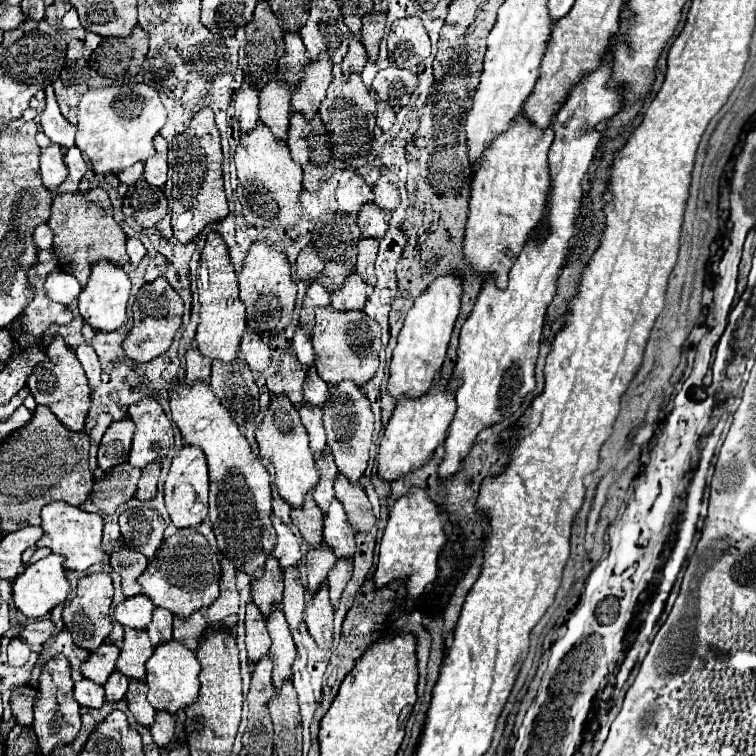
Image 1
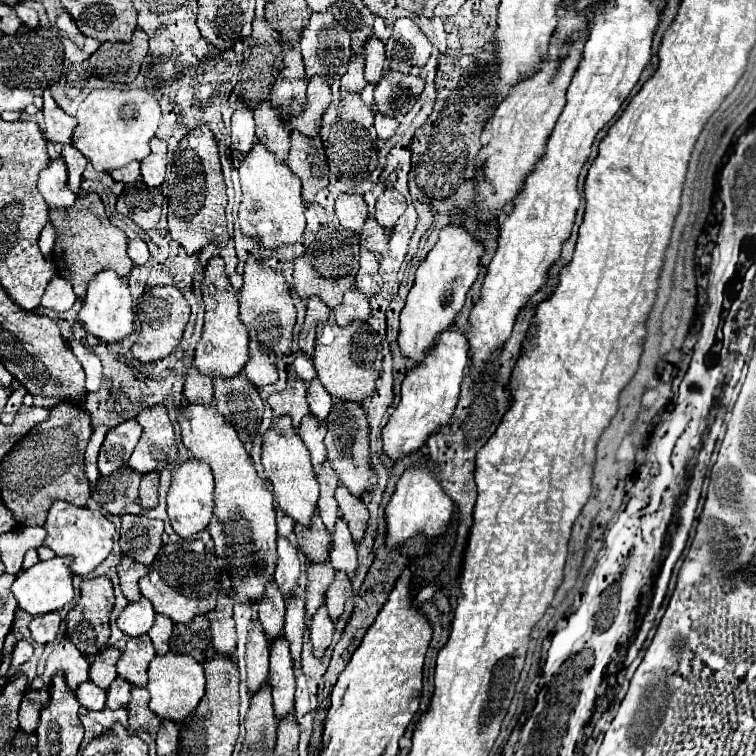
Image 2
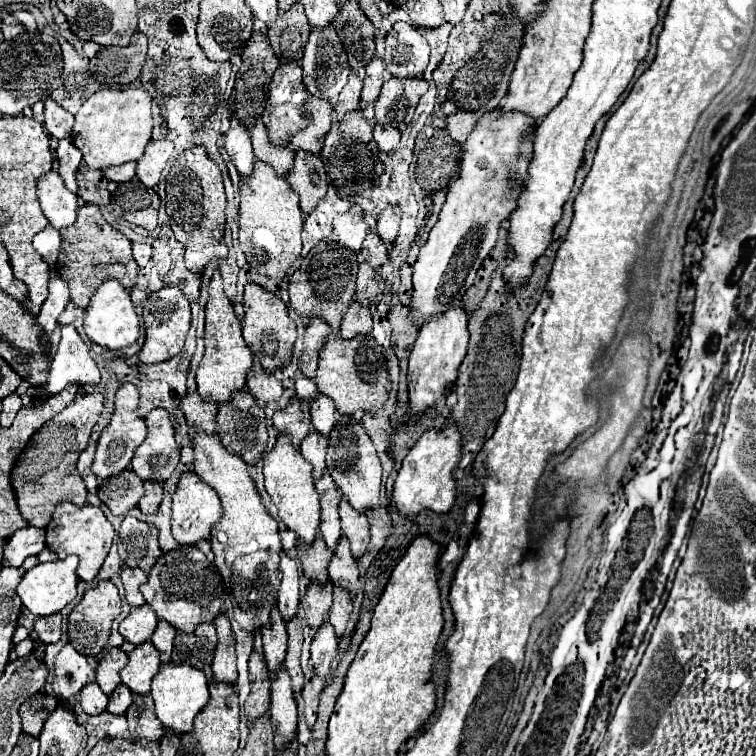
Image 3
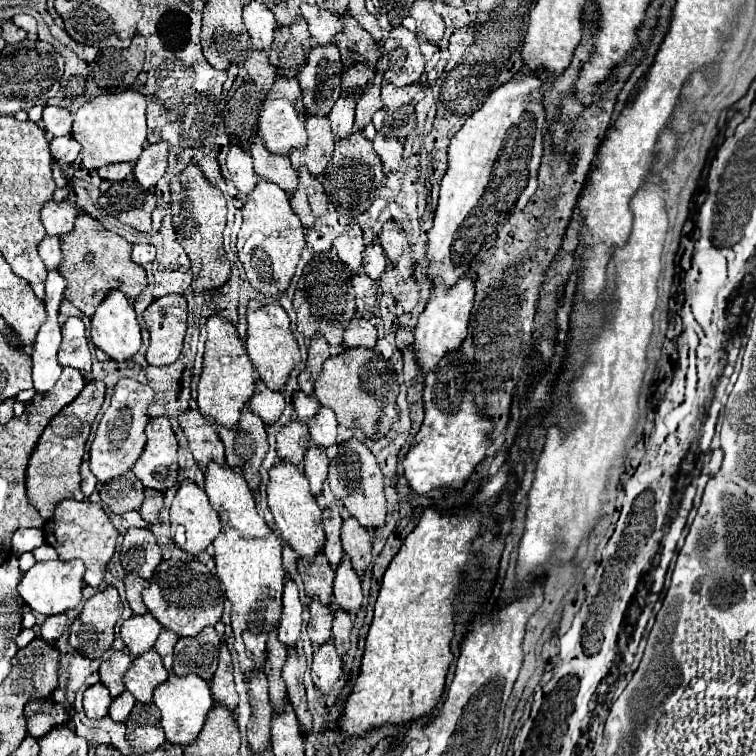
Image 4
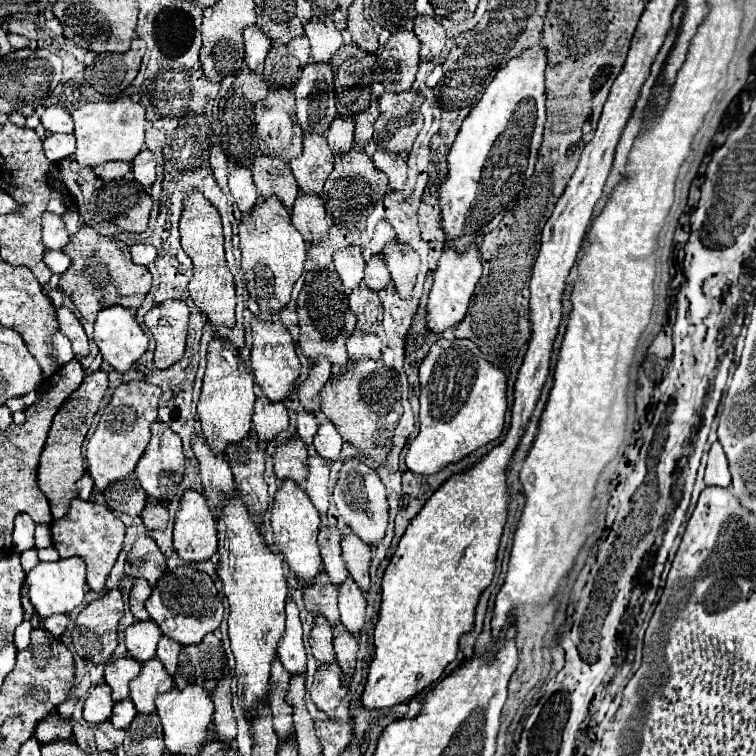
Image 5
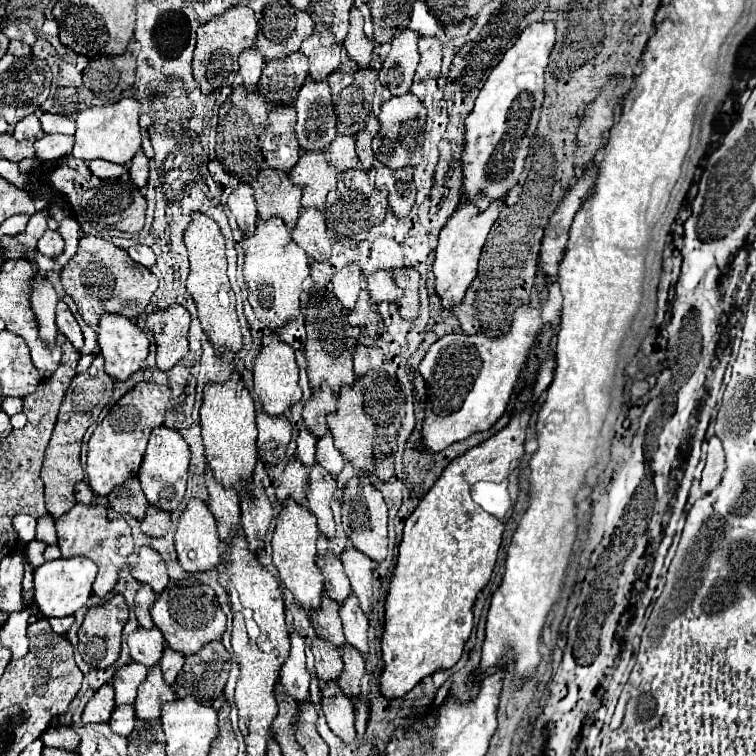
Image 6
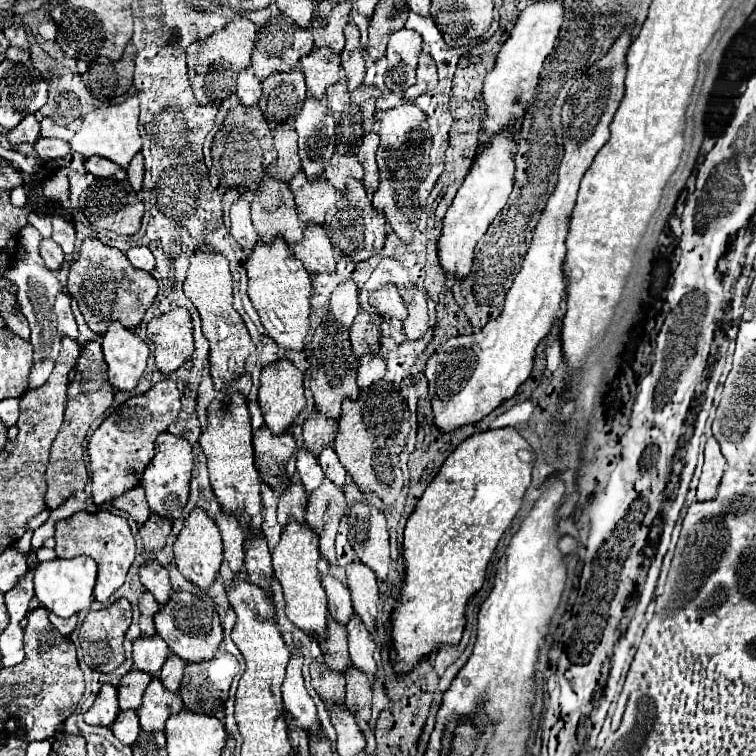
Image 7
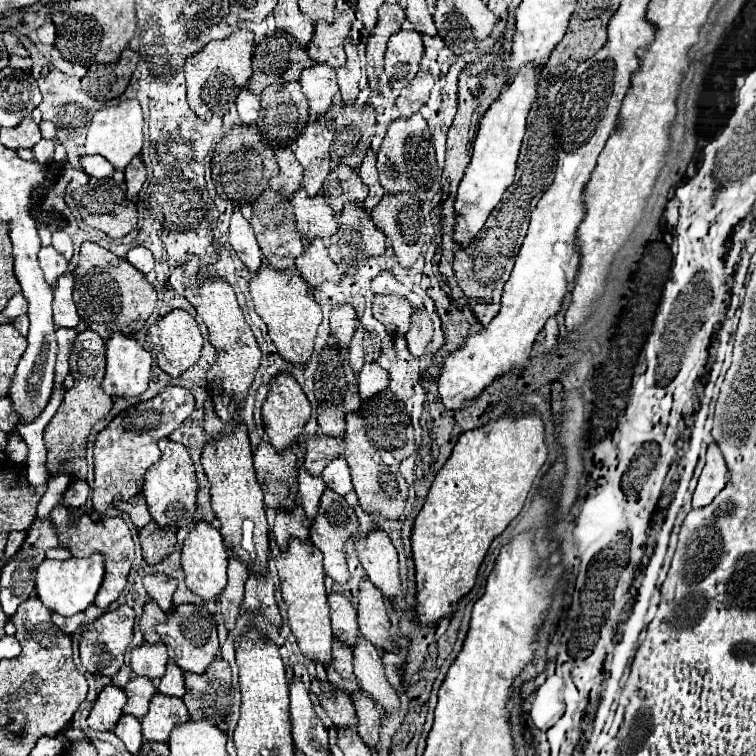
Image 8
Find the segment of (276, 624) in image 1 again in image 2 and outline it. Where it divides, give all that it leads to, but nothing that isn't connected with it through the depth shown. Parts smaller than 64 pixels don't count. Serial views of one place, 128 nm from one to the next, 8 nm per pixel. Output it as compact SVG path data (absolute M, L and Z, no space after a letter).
M284 636L276 638L270 646L270 684L274 696L274 710L276 720L286 718L294 708L294 670L292 670L292 656L288 648L288 640Z

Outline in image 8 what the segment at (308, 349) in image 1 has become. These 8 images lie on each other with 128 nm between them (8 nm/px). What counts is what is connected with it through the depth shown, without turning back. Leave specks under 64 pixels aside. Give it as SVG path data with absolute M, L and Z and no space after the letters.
M300 470L298 488L300 488L300 500L306 510L306 516L308 516L308 520L314 520L314 516L318 512L318 504L320 504L320 494L324 492L326 486L324 486L322 478L312 478L312 474L308 474L306 470Z

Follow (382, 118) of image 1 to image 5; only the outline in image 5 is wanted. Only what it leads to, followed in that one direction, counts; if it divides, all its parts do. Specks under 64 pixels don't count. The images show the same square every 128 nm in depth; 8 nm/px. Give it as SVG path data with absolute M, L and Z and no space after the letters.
M376 150L376 154L372 156L374 164L378 166L378 170L382 170L388 180L390 186L404 186L406 182L406 162L402 156L398 154L388 154L388 150Z

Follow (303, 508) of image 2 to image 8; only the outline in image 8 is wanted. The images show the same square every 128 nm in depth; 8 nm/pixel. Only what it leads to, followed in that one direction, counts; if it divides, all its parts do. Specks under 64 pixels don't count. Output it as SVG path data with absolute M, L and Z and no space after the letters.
M290 538L286 552L282 552L276 560L276 568L280 578L280 592L286 602L288 626L296 636L300 650L310 660L322 662L326 666L330 662L330 648L334 642L334 634L330 626L330 606L324 590L324 568L320 550L310 540L302 542L298 538Z

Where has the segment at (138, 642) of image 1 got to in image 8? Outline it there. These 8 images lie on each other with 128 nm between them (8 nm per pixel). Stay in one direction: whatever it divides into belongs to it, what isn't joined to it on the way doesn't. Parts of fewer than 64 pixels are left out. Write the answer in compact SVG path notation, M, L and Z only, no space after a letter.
M156 692L152 696L148 714L140 720L142 734L146 740L166 742L170 736L170 730L176 724L182 724L186 720L188 720L188 710L186 710L182 698L168 698L166 694Z

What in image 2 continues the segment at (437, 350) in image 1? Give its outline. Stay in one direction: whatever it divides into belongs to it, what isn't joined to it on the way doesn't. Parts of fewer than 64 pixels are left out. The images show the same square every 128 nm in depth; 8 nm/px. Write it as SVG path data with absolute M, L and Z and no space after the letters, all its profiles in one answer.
M460 212L454 214L450 226L440 232L438 244L430 250L424 264L416 270L416 282L406 298L406 306L400 314L400 334L398 346L404 358L410 360L410 366L420 364L426 354L434 348L438 336L454 324L456 314L464 306L466 292L474 284L478 276L478 260L484 252L484 246L476 242L462 226L460 220L464 216Z

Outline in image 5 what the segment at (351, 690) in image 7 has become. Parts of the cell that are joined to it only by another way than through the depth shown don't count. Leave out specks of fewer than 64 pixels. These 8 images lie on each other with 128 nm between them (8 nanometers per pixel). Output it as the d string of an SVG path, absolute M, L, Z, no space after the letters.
M334 626L334 650L336 650L336 660L342 672L354 674L358 642L354 634L348 634L348 630L344 630L344 626Z

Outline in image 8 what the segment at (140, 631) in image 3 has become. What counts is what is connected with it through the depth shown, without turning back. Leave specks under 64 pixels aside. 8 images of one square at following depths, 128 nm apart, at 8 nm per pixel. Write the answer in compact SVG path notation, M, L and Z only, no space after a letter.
M144 642L142 646L132 650L130 666L136 676L148 676L152 680L162 678L166 664L168 664L168 652L162 642L156 642L156 644Z

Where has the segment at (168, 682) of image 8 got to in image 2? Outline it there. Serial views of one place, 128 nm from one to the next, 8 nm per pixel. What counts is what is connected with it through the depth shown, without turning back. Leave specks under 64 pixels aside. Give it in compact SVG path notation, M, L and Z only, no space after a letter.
M156 614L154 626L150 628L148 636L154 642L154 648L158 654L166 654L170 650L170 636L172 636L172 620L164 614Z

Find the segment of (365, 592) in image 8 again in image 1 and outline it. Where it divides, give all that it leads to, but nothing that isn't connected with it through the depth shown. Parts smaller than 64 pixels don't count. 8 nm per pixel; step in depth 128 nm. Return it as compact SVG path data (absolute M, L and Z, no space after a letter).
M338 474L336 482L334 482L334 490L336 490L336 498L342 502L346 514L348 514L352 528L358 532L368 532L374 526L376 518L374 518L372 506L368 502L368 496L360 488L360 484L348 482L348 478L344 478L344 474Z

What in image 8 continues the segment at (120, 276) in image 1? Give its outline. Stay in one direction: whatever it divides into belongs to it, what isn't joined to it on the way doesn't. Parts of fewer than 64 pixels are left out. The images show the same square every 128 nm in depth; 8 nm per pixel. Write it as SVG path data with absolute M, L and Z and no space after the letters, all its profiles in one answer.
M114 332L106 340L106 376L102 388L108 396L140 396L148 388L152 356L134 338Z

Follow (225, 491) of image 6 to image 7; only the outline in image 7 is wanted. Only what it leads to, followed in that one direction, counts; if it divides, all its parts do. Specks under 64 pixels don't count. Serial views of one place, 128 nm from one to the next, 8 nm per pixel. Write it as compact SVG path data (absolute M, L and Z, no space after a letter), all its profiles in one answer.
M222 510L216 514L216 524L222 532L224 542L224 562L220 566L220 574L224 578L224 584L228 586L232 578L242 570L244 566L244 530L240 530L240 522L232 518L232 514L224 514Z

